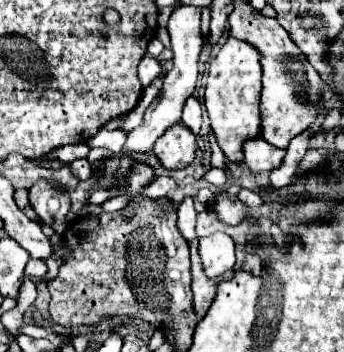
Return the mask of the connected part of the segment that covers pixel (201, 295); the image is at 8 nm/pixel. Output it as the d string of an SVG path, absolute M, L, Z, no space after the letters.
M193 251L191 255L191 289L193 289L193 307L197 317L201 319L207 309L211 307L215 295L217 295L217 279L209 279L205 277L205 273L201 273L201 261L197 259L197 253Z

